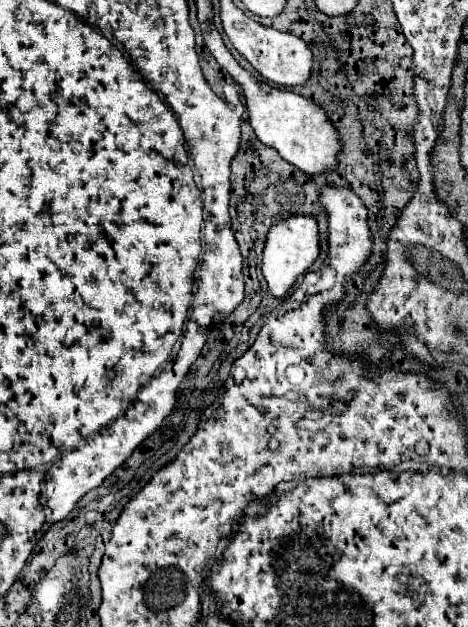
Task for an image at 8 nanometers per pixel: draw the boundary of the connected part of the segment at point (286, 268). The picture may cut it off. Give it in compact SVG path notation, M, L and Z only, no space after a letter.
M294 216L270 228L266 248L264 248L264 258L262 258L262 272L274 296L278 298L286 296L286 292L296 282L296 278L302 276L314 264L314 260L320 254L318 236L320 232L318 232L318 222L314 216Z

